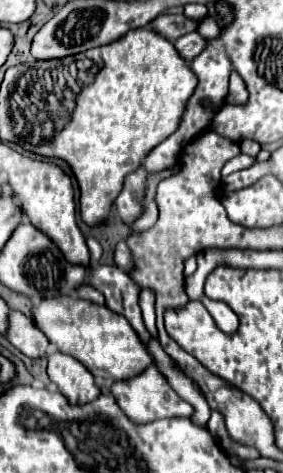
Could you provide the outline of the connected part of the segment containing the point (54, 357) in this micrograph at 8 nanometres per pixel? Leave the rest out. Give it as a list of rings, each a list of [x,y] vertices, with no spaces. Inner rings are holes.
[[[53,351],[47,357],[47,375],[57,385],[59,393],[69,399],[69,403],[91,403],[91,399],[97,399],[101,395],[99,387],[95,385],[93,375],[85,369],[85,365],[71,355],[65,355],[61,351]]]

